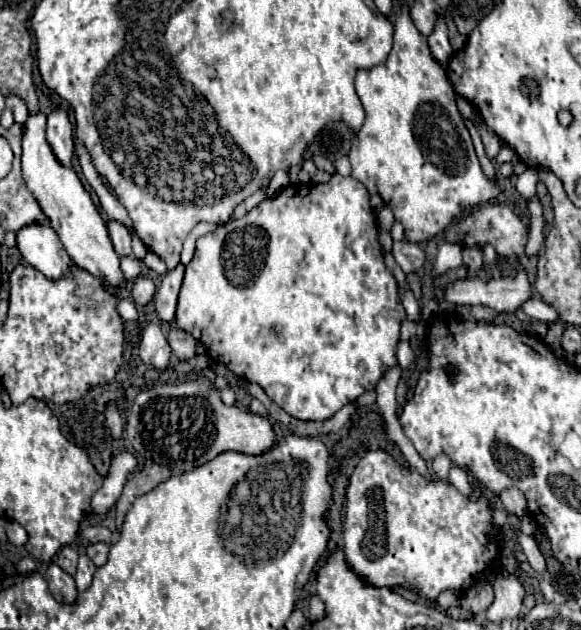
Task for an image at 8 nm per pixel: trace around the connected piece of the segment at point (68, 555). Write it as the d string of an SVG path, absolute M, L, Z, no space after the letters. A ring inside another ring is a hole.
M63 546L55 558L55 562L67 572L67 574L75 574L77 570L77 550L73 550L71 546Z

